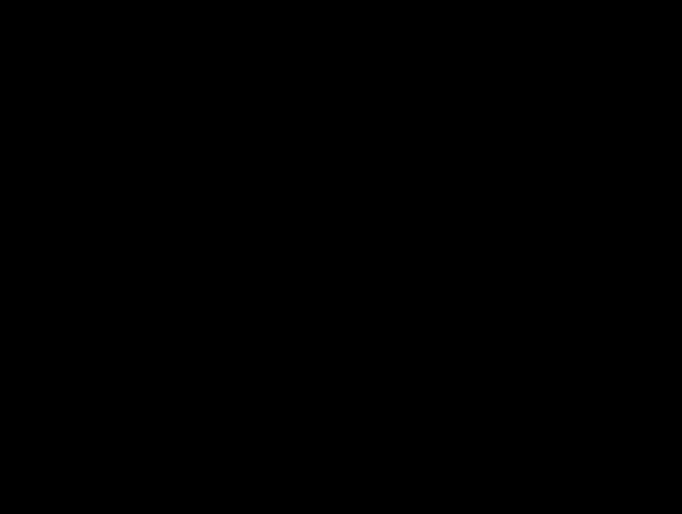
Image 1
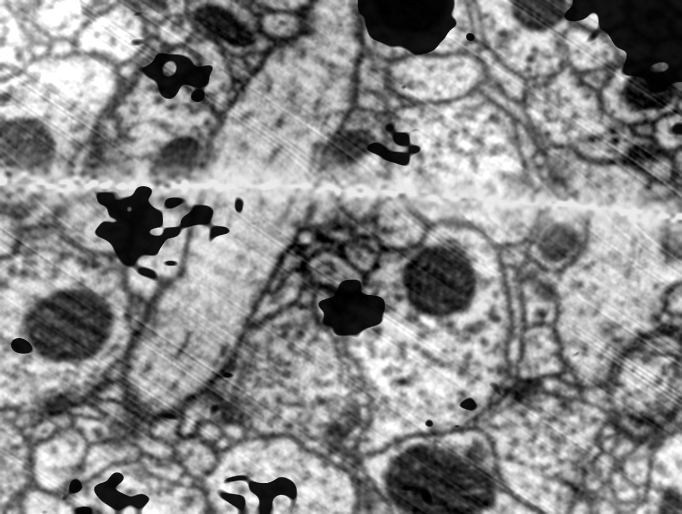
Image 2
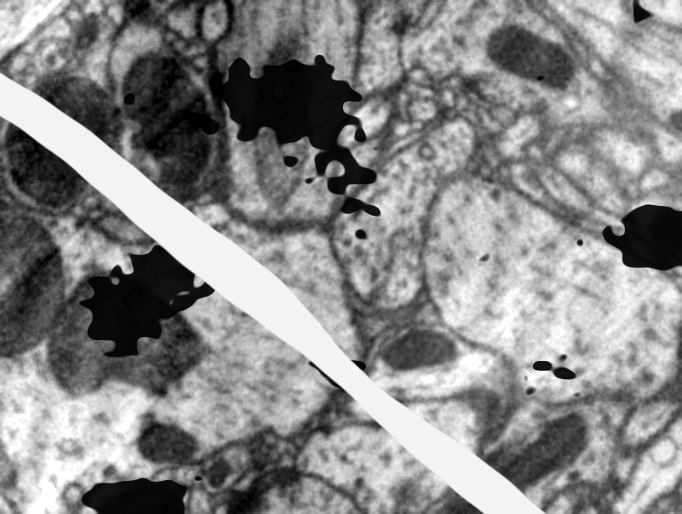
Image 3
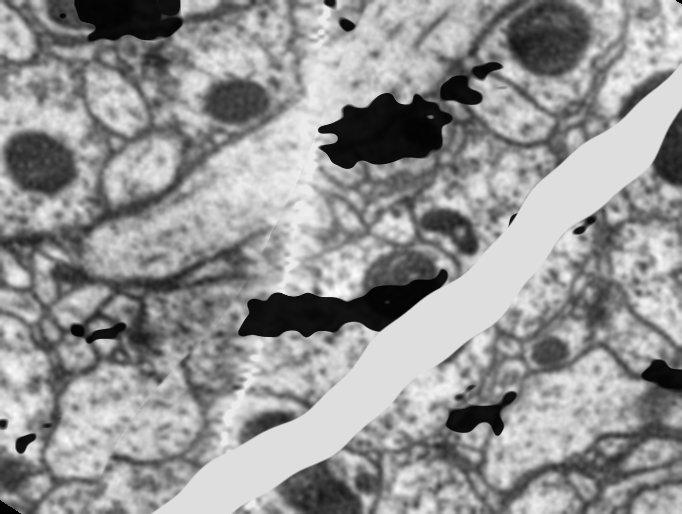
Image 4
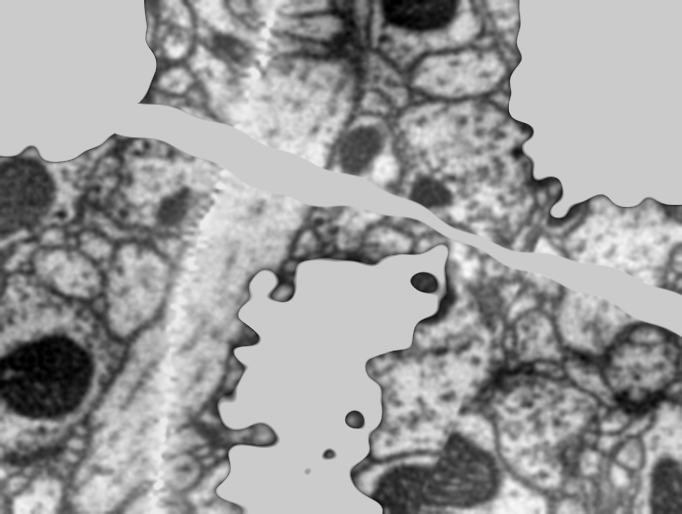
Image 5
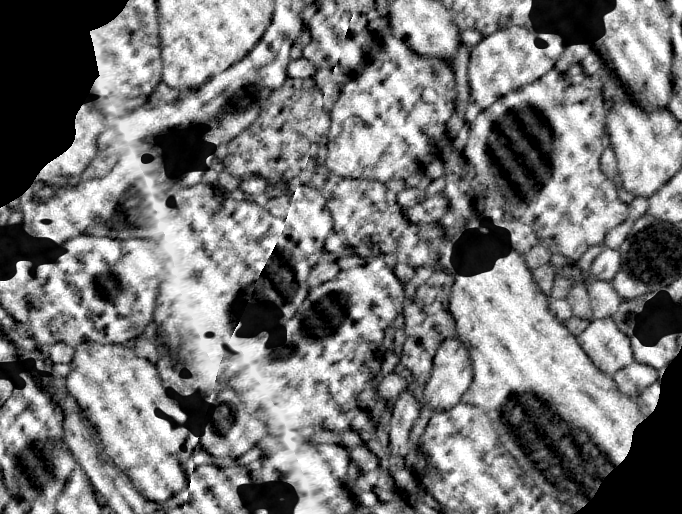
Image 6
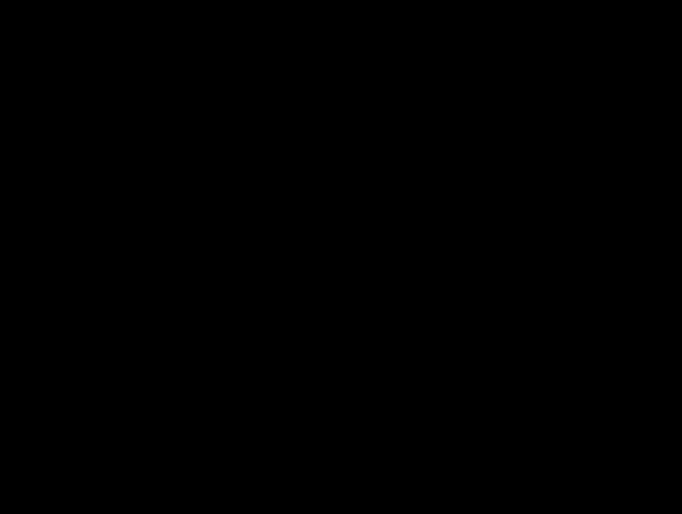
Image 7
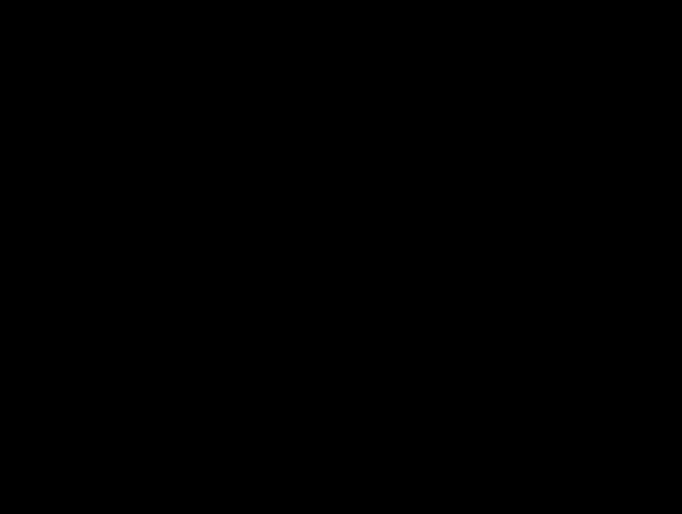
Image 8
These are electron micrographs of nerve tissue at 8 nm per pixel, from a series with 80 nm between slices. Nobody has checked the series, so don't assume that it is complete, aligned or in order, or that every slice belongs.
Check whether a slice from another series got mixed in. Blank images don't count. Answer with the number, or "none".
3

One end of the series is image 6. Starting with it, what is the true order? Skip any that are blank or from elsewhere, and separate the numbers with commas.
6, 4, 2, 5

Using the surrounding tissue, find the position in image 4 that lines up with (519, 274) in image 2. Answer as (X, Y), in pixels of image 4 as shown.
(502, 359)

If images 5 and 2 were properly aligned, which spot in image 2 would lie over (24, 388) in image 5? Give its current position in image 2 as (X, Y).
(49, 336)

